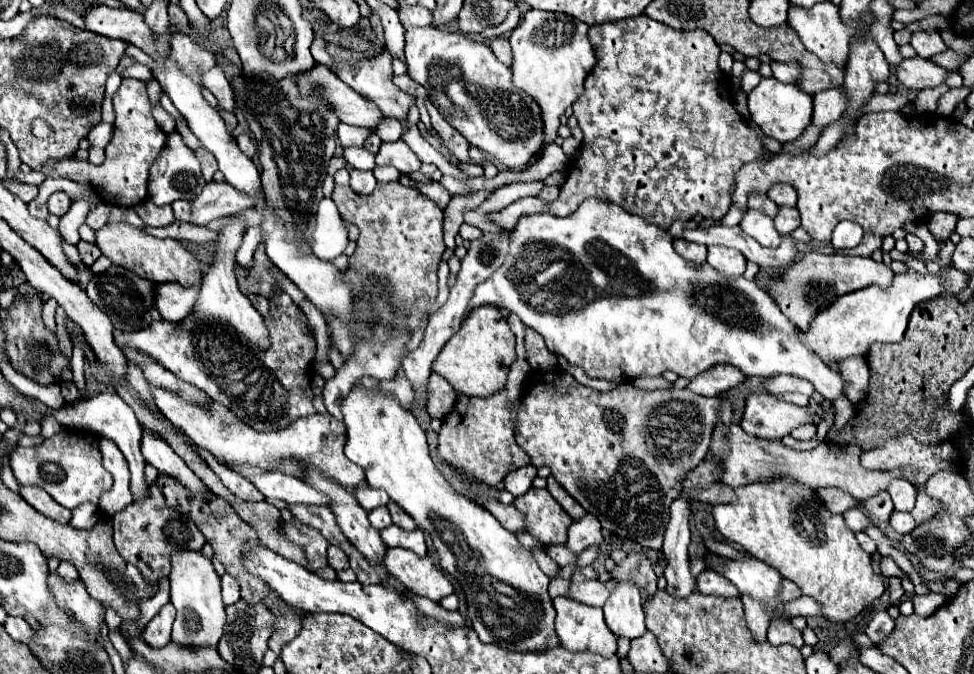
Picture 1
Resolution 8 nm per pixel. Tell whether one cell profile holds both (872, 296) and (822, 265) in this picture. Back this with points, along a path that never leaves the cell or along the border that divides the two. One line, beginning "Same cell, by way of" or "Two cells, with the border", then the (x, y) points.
Two cells, with the border (832, 304), (840, 296), (848, 295), (850, 292), (855, 292), (868, 286), (879, 286), (883, 289), (889, 288), (894, 279)

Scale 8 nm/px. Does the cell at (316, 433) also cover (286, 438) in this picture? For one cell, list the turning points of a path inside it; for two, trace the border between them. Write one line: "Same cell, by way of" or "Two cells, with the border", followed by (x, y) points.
Same cell, by way of (301, 436)

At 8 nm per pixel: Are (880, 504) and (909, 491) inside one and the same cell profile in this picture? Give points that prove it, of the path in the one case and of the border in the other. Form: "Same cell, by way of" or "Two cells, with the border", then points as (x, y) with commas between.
Two cells, with the border (887, 491), (890, 495), (890, 498), (892, 499), (895, 511)

